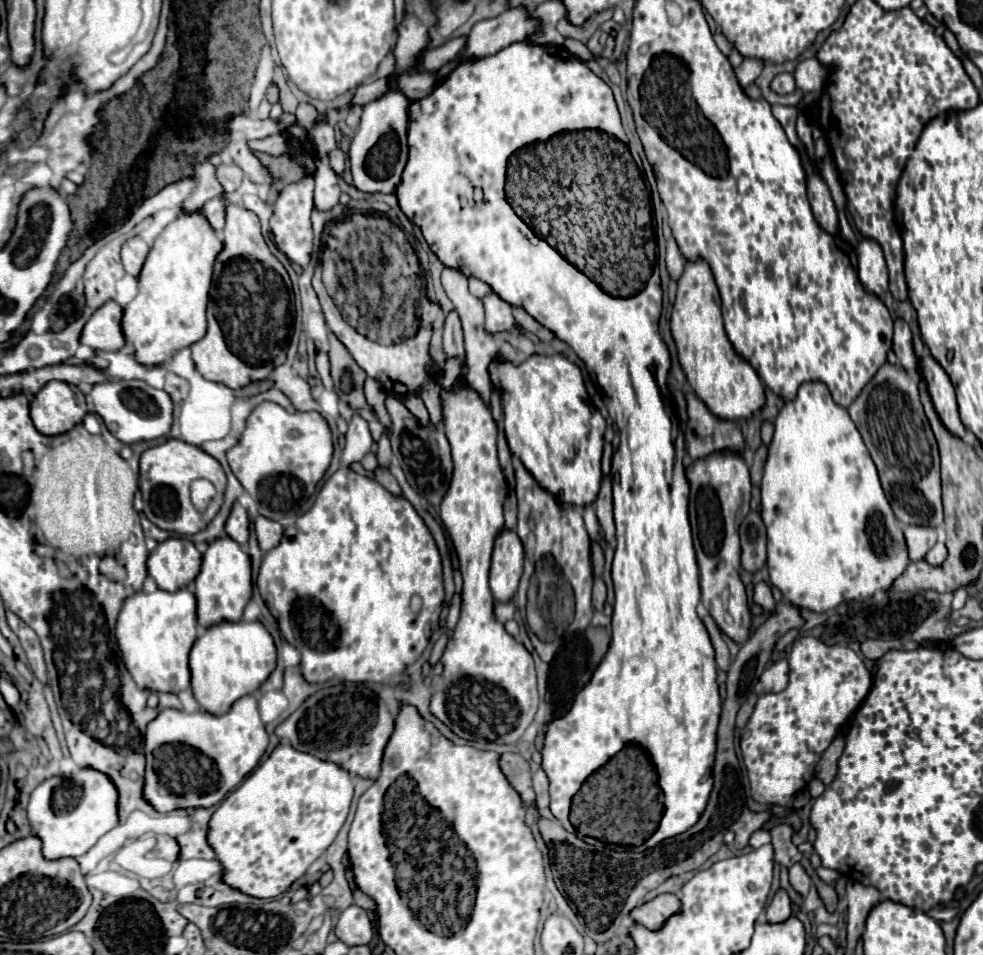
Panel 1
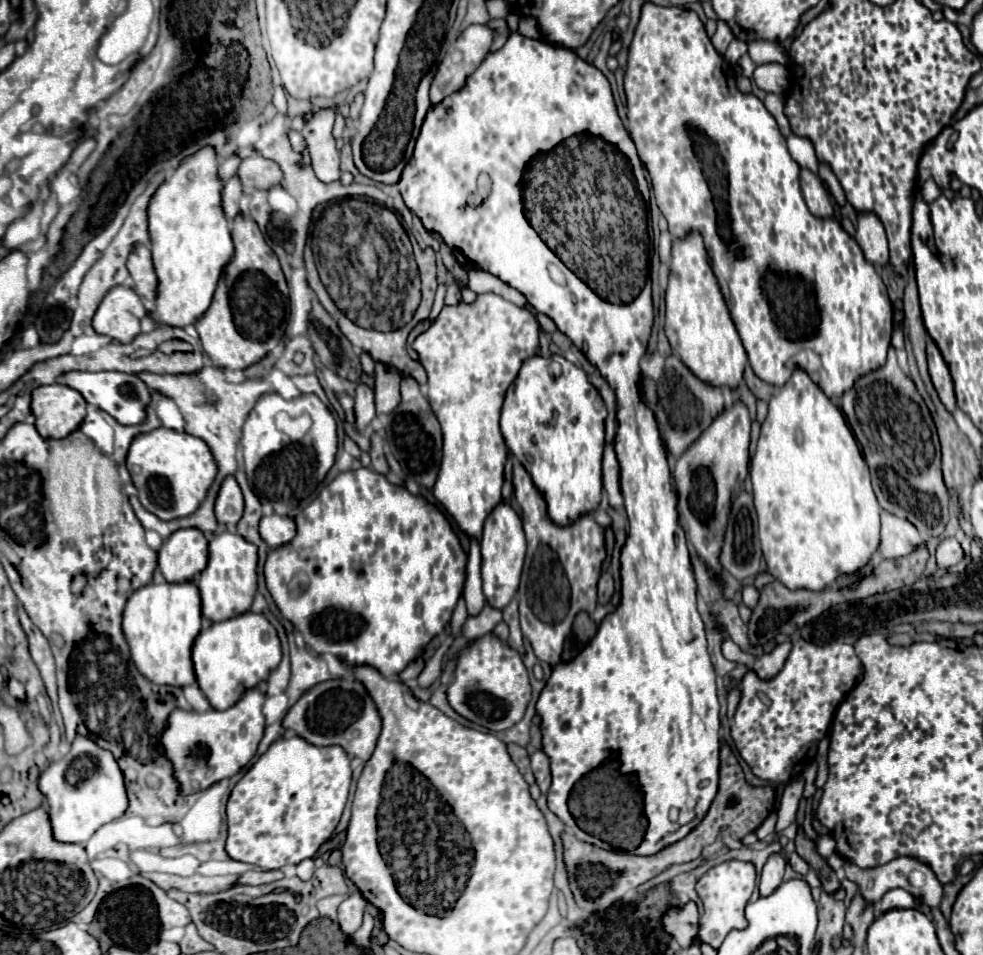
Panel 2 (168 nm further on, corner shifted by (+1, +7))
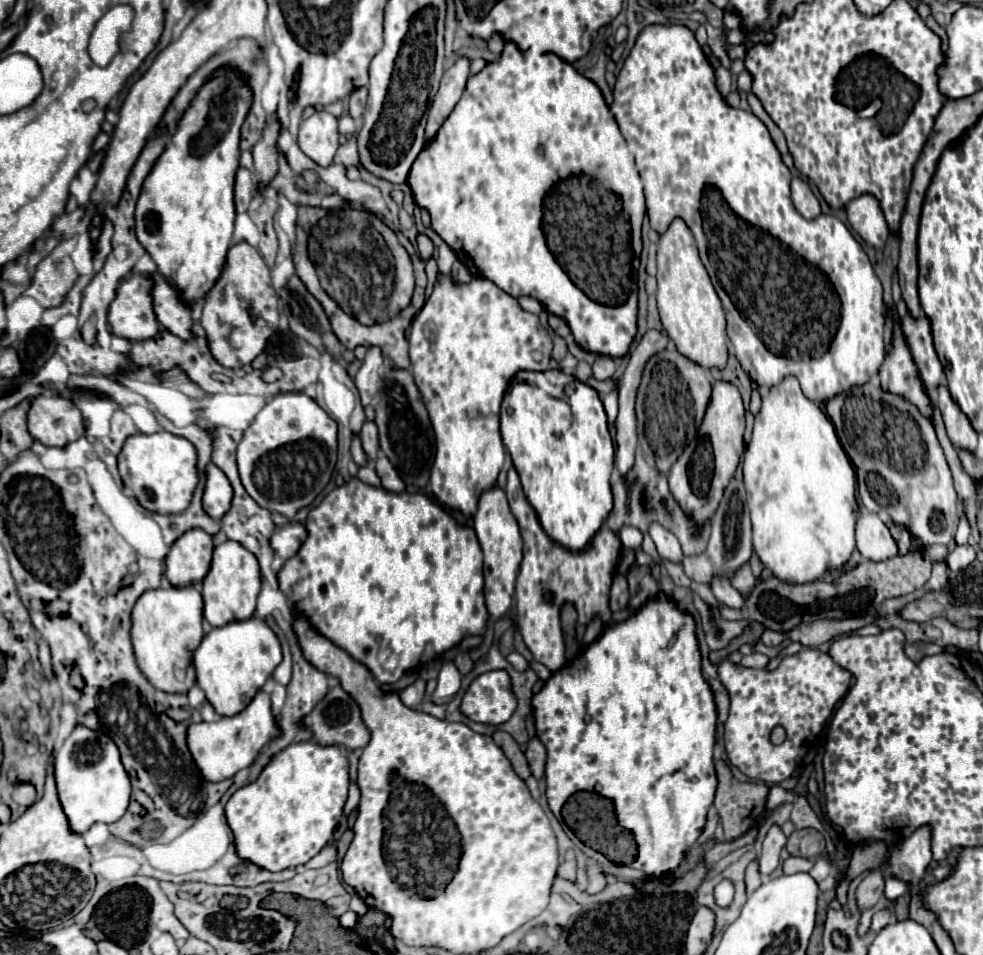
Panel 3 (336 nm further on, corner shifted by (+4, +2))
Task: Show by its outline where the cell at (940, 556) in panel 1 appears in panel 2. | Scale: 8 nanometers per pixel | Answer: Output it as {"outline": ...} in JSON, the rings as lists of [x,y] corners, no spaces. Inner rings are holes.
{"outline":[[[948,537],[948,539],[942,539],[936,547],[936,567],[938,569],[948,569],[956,563],[960,563],[964,559],[962,555],[962,547],[960,543],[954,539],[954,537]]]}

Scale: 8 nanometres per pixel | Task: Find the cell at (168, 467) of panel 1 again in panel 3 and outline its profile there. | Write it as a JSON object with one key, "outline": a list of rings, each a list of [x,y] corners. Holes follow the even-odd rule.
{"outline":[[[157,432],[151,436],[133,434],[125,440],[123,450],[119,452],[119,474],[123,484],[143,508],[159,514],[179,514],[189,506],[189,498],[199,482],[195,464],[197,452],[193,450],[193,444],[169,432]]]}

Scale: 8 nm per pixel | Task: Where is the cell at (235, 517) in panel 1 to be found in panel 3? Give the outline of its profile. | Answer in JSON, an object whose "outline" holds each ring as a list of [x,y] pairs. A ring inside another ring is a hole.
{"outline":[[[213,462],[205,466],[205,476],[207,480],[205,480],[205,490],[203,490],[203,510],[211,518],[221,520],[225,510],[229,510],[233,488],[229,486],[229,480],[225,478],[225,474]]]}

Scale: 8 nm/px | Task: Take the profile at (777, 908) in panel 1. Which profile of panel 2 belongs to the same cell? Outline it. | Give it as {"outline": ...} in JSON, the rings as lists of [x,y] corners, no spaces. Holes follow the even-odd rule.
{"outline":[[[776,853],[776,855],[772,855],[770,859],[768,859],[768,863],[764,865],[764,869],[762,869],[762,875],[760,875],[760,885],[758,885],[758,889],[760,889],[760,895],[762,897],[768,897],[768,895],[772,895],[780,885],[782,885],[782,877],[784,877],[784,859],[780,857],[780,853]]]}

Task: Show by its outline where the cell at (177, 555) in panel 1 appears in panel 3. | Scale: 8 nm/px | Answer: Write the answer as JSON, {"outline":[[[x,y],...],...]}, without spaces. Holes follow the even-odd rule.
{"outline":[[[193,528],[175,540],[171,552],[165,560],[165,574],[173,586],[187,586],[201,582],[211,566],[213,538],[201,530]]]}

